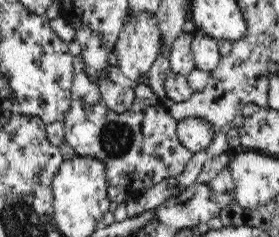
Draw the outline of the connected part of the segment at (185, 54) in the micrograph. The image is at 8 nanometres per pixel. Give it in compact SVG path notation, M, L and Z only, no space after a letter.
M186 21L179 37L173 42L168 59L173 74L186 77L196 68L192 52L192 41L198 32L193 21Z

